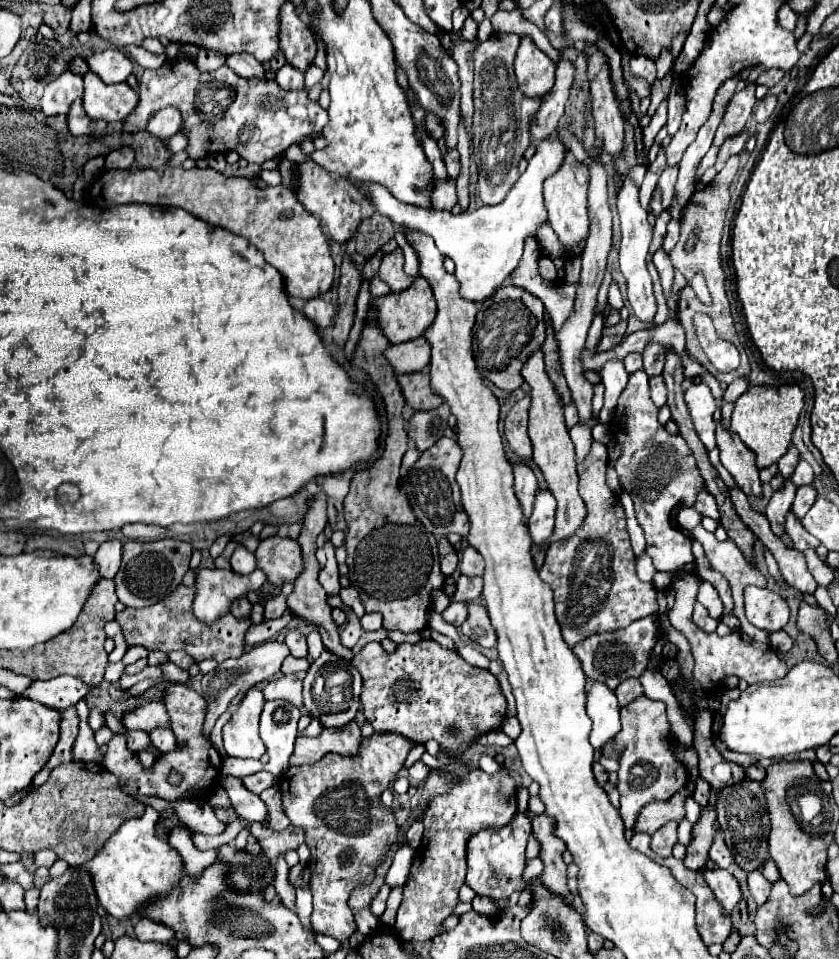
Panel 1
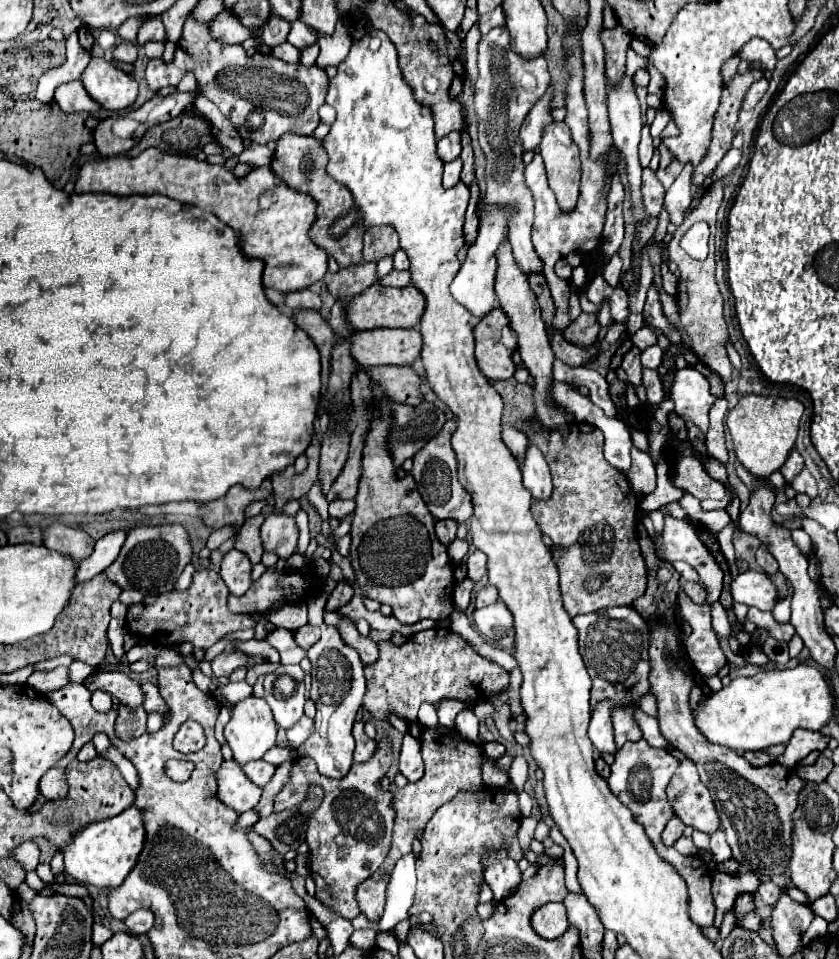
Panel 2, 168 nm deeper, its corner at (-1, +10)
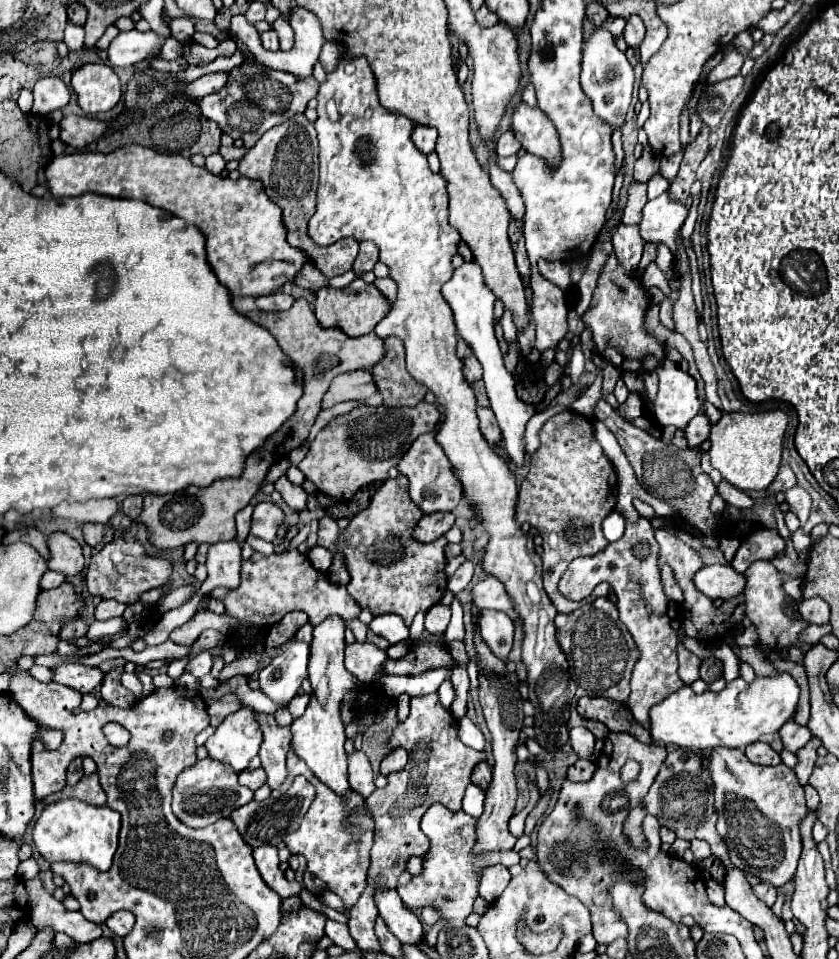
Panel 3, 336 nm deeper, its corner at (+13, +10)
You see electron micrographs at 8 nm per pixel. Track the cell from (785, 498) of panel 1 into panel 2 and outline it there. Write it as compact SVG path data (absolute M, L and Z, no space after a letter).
M764 543L758 547L756 551L756 561L758 565L766 571L766 573L776 573L778 571L778 565L776 565L776 559L772 557L772 553L768 553L768 549L764 549Z

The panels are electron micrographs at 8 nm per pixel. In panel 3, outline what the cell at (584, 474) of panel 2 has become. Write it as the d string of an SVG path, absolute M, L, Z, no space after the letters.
M564 411L548 419L540 431L540 439L542 447L530 457L530 471L518 491L516 521L520 525L534 525L540 533L544 591L558 613L572 613L598 597L606 597L610 591L608 583L600 583L586 601L574 603L558 593L558 581L572 559L598 553L608 545L602 535L602 519L616 505L616 469L594 437L594 423L574 411Z

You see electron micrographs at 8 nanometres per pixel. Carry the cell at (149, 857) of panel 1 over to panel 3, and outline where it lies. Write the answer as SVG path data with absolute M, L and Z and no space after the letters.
M66 799L44 807L42 815L34 825L32 839L36 849L48 863L76 861L94 865L100 871L108 871L118 847L118 831L120 831L118 811L112 811L110 807L104 805L102 807L90 805L78 799Z

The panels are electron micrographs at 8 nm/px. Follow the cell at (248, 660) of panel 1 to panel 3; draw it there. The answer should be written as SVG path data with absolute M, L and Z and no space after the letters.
M202 651L188 661L186 671L192 673L194 677L202 677L202 675L210 673L210 667L212 667L212 655L210 655L210 651Z

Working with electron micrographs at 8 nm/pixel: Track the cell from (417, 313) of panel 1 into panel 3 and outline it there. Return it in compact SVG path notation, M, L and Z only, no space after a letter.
M358 279L342 289L322 287L316 293L316 303L314 303L314 313L322 327L340 329L350 337L368 335L388 311L390 311L390 303L386 301L386 297L382 297L382 293L374 285L366 285Z

